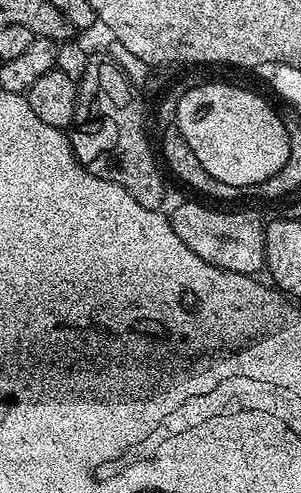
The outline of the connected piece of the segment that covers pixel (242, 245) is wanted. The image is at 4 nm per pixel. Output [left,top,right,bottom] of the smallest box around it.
[168,203,266,276]

